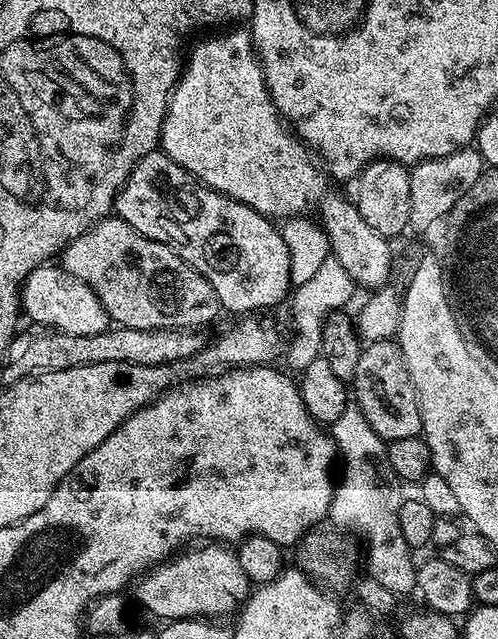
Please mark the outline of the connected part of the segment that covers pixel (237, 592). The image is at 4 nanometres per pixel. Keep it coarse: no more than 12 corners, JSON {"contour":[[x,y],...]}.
{"contour":[[189,547],[135,581],[164,622],[228,618],[250,595],[231,547]]}

